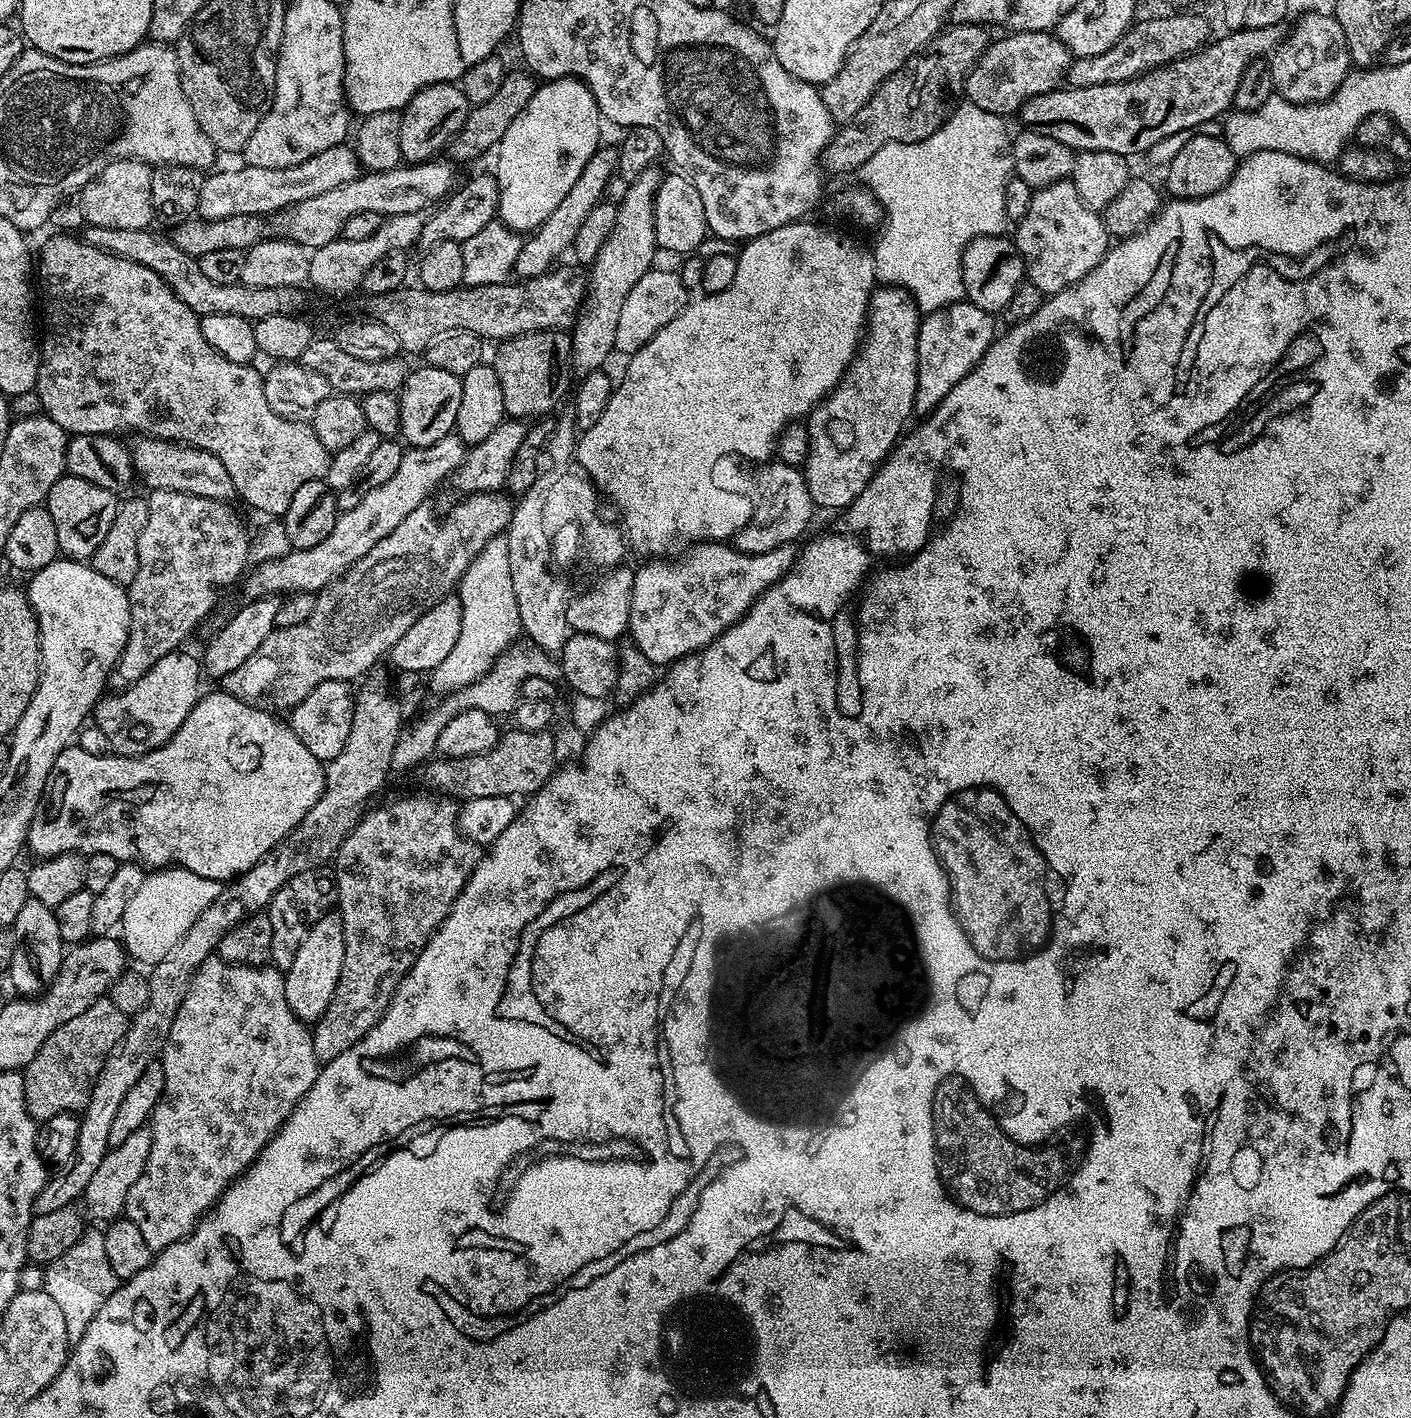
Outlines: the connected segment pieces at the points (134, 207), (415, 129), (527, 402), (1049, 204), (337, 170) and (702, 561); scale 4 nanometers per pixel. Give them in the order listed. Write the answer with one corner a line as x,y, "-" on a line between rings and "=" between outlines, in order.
115,160
110,162
85,188
79,189
78,203
82,206
85,221
94,228
113,228
114,230
147,229
154,217
150,182
153,169
142,160
=
455,83
431,84
414,94
400,112
402,142
400,155
408,164
423,164
439,157
449,140
468,121
470,105
466,94
=
564,330
523,332
521,336
509,336
499,345
494,359
498,382
502,382
502,402
505,417
531,421
544,418
564,396
568,388
568,376
572,371
572,338
=
1071,179
1035,189
1030,210
1026,210
1015,228
1014,243
1024,259
1027,283
1038,286
1038,290
1046,294
1066,290
1084,278
1102,262
1110,247
1103,215
1085,206
=
347,143
322,150
322,154
314,154
306,158
306,162
298,162
289,168
239,167
229,172
213,171
204,176
198,209
203,219
221,220
235,216
264,218
267,212
279,214
289,204
297,204
306,198
318,198
318,194
326,194
326,190
334,190
334,186
346,186
346,182
354,182
362,174
360,159
=
697,542
687,549
685,556
652,558
635,569
634,590
630,594
630,618
627,635
650,662
657,666
671,666
691,652
701,652
727,628
734,626
752,608
753,602
770,586
774,586
787,572
792,571
798,555
788,544
768,548
765,552
739,552
728,542

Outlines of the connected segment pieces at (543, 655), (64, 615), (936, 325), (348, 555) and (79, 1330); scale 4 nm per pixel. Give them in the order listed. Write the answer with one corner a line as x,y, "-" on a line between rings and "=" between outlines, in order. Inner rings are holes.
523,642
505,647
504,651
496,657
491,668
484,675
479,676
475,682
456,692
449,692
444,700
433,712
424,712
412,725
405,727
400,733
400,741
394,746
392,755
392,772
408,772
411,768
423,765
429,758
437,755
436,743
438,734
442,734
442,726
450,722
462,710
482,710
493,718
500,718
503,712
511,713
521,699
520,684
527,680
557,680
561,679
560,665
549,653
543,652
531,642
=
57,558
48,563
42,570
31,573
29,580
32,581
29,582
28,588
26,587
26,595
32,604
32,609
38,622
38,630
40,631
40,681
30,698
30,702
26,706
26,710
22,714
22,718
18,722
18,726
10,734
10,760
13,765
16,763
50,766
56,761
58,754
62,754
62,750
69,747
77,739
82,725
87,721
84,719
87,716
89,719
93,715
96,704
105,695
106,689
104,689
104,684
106,688
112,675
112,670
116,667
116,659
120,657
122,650
126,646
128,627
132,619
130,618
130,602
128,601
127,591
121,585
110,582
110,578
102,578
102,574
98,574
98,570
94,570
91,563
=
967,302
948,304
927,313
921,319
920,333
916,335
918,346
918,386
914,398
914,412
917,417
923,418
976,369
976,364
986,354
998,335
996,328
997,317
993,313
982,310
978,306
=
455,434
438,438
434,446
409,447
402,463
398,465
398,474
366,493
354,510
340,512
334,522
334,530
330,530
330,534
326,534
318,546
293,550
277,560
265,560
263,564
255,565
243,581
245,597
259,598
294,592
319,593
331,580
354,566
354,562
370,554
370,550
374,550
374,546
378,546
378,542
382,542
382,538
386,538
394,526
404,521
406,514
425,503
429,499
428,494
443,480
445,483
458,466
462,466
465,455
466,445
=
85,1231
83,1236
62,1254
53,1264
44,1268
44,1287
43,1291
58,1302
58,1307
62,1310
62,1318
66,1322
66,1338
69,1345
79,1342
82,1334
86,1334
86,1326
94,1322
98,1310
114,1294
118,1287
118,1281
114,1270
110,1270
110,1262
106,1258
106,1242
104,1241
103,1231

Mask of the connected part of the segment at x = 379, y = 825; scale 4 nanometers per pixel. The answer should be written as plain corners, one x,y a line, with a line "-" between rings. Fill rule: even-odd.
427,794
428,796
400,796
397,800
392,800
389,804
384,804
381,808
365,811
360,817
359,824
352,829
351,834
340,844
339,850
334,857
334,879
336,881
336,898
338,901
338,914
342,918
342,930
344,931
344,957
342,958
342,974
338,978
338,986
334,990
334,998
330,998
330,1006
320,1015
320,1019
315,1021
311,1029
312,1045
317,1061
327,1062
338,1058
342,1050
350,1050
350,1046
357,1044
359,1040
372,1029
382,1018
382,1014
390,1006
392,996
396,988
402,982
402,978
408,969
414,966
418,954
426,946
428,939
436,932
436,927
448,917
448,912
452,909
452,904
458,898
458,894
466,886
468,875
478,866
482,855
481,845
470,842
460,832
456,826
456,814
458,804
451,795
448,794

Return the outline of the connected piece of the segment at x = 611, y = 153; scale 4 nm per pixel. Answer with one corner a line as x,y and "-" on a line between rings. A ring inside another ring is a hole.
601,146
596,149
594,155
586,162
582,174
578,174
578,182
574,182
574,186
570,186
570,194
566,194
566,198
562,198
558,210
554,210
554,214
550,214
550,218
546,218
546,222
523,241
521,250
518,251
514,271
517,277
531,278
552,271
554,265
559,261
556,259
564,251
567,253
571,249
574,234
578,234
578,230
581,229
582,222
590,214
590,210
594,210
594,206
601,203
606,190
606,182
610,182
610,178
617,175
617,162
618,151
615,147

